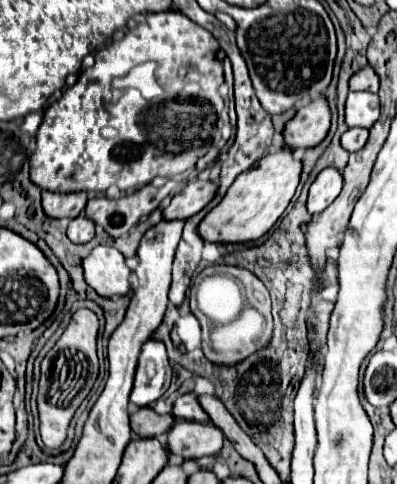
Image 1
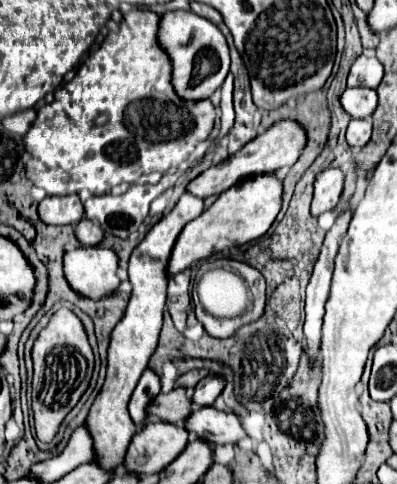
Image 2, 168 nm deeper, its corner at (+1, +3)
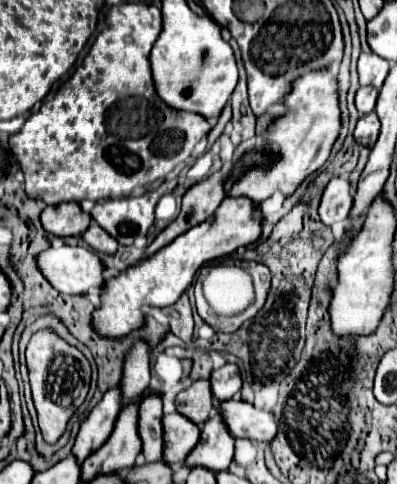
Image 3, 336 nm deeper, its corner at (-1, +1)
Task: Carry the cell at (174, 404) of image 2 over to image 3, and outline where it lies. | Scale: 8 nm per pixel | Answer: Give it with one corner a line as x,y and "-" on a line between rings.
196,380
190,388
182,390
176,396
176,408
180,414
186,414
198,426
204,426
212,412
212,390
208,380

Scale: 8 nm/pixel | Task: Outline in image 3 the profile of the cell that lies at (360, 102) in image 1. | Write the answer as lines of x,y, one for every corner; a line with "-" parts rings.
366,86
366,88
358,88
356,92
356,108
360,114
370,114
376,106
378,100
378,90
374,86

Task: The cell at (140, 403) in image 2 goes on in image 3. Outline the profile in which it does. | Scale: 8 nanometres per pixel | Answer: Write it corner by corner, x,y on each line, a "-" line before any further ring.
152,394
150,398
142,400
138,432
142,434
142,442
144,442
142,454
146,456
146,462
162,460
164,428
162,428
162,398
160,398
160,394

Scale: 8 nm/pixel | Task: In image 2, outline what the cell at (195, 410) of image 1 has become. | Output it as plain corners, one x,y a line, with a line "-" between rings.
206,376
196,384
196,388
192,392
192,402
200,404
200,406
212,406
212,402
222,392
222,388
224,388
224,380
222,378

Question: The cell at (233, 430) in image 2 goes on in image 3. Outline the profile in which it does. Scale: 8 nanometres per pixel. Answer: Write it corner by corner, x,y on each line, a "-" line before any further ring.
226,400
218,410
226,414
226,424
230,424
230,432
236,438
270,442
278,432
274,414
270,414
268,410
260,410
250,402

